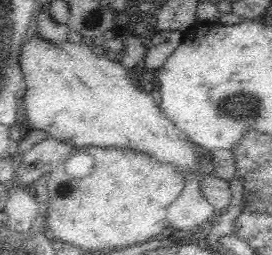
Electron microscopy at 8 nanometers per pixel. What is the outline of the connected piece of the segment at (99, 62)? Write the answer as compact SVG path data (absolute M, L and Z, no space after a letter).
M37 36L33 37L33 39L27 39L25 45L23 45L23 49L21 49L20 57L20 64L25 83L24 86L26 86L25 96L23 98L23 107L25 108L25 117L27 118L26 123L32 129L41 129L41 131L45 131L51 138L69 144L74 149L89 146L96 148L111 147L121 150L143 151L143 153L149 153L149 155L153 155L153 157L161 162L161 164L171 163L171 166L177 167L177 171L179 171L179 174L181 175L193 173L195 176L199 176L200 183L200 179L203 175L200 167L200 159L197 157L197 153L195 153L195 147L191 145L190 141L187 141L187 137L181 137L181 133L175 129L175 125L161 113L161 110L157 107L157 104L155 104L155 99L151 97L149 92L138 89L137 86L133 84L129 79L130 72L121 62L114 62L107 57L98 56L93 53L92 49L93 47L87 44L76 45L75 43L70 43L70 41L67 41L65 45L50 45L50 43L42 41Z

